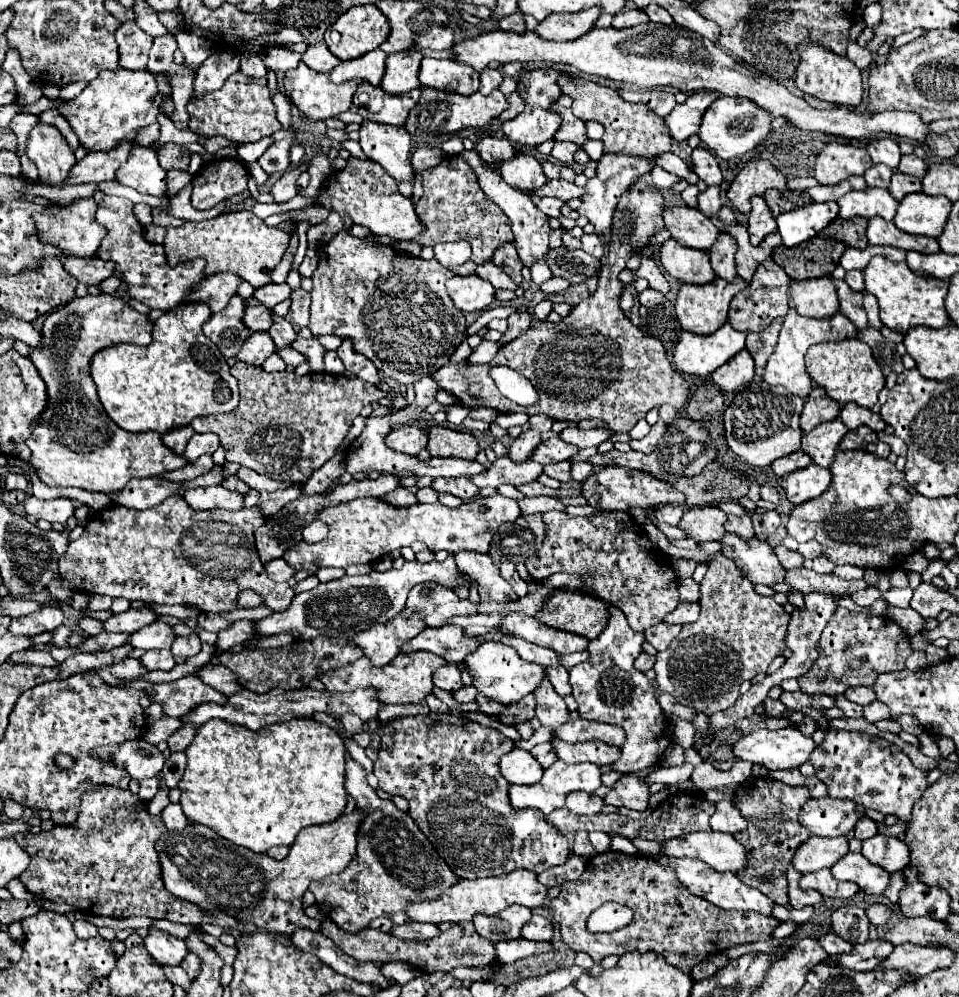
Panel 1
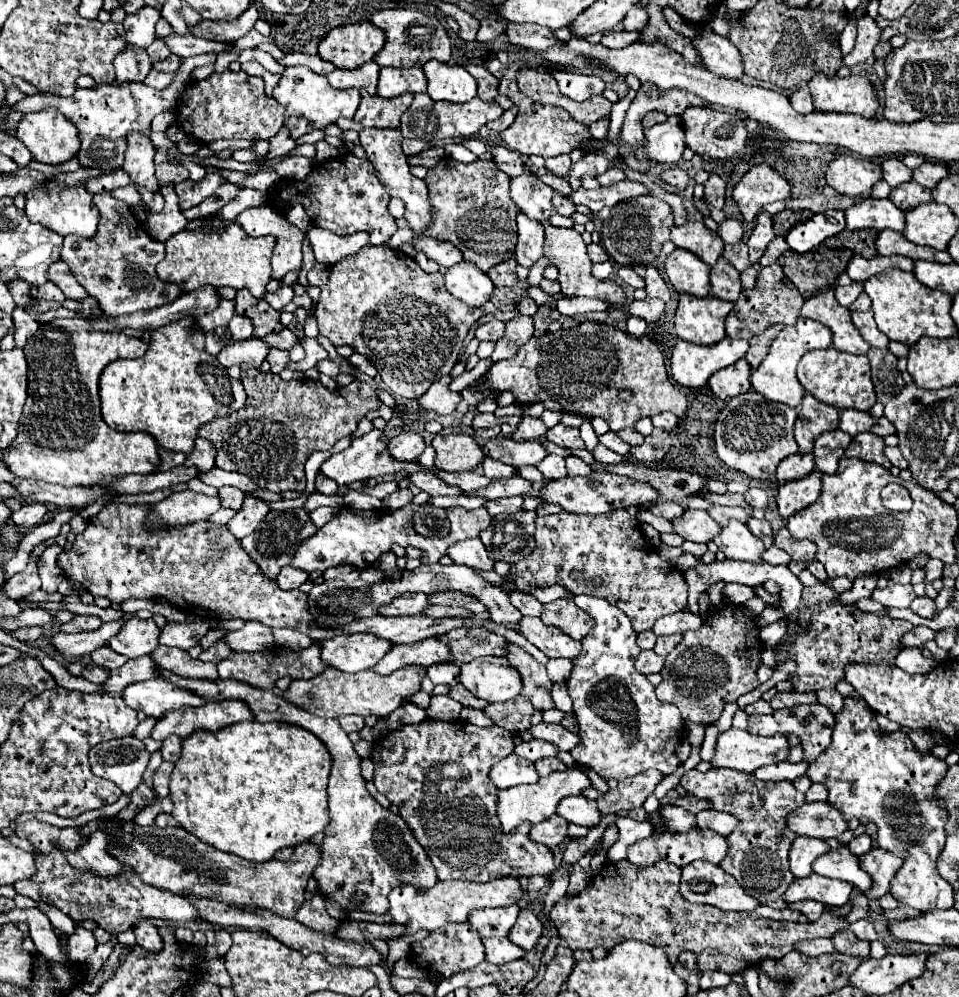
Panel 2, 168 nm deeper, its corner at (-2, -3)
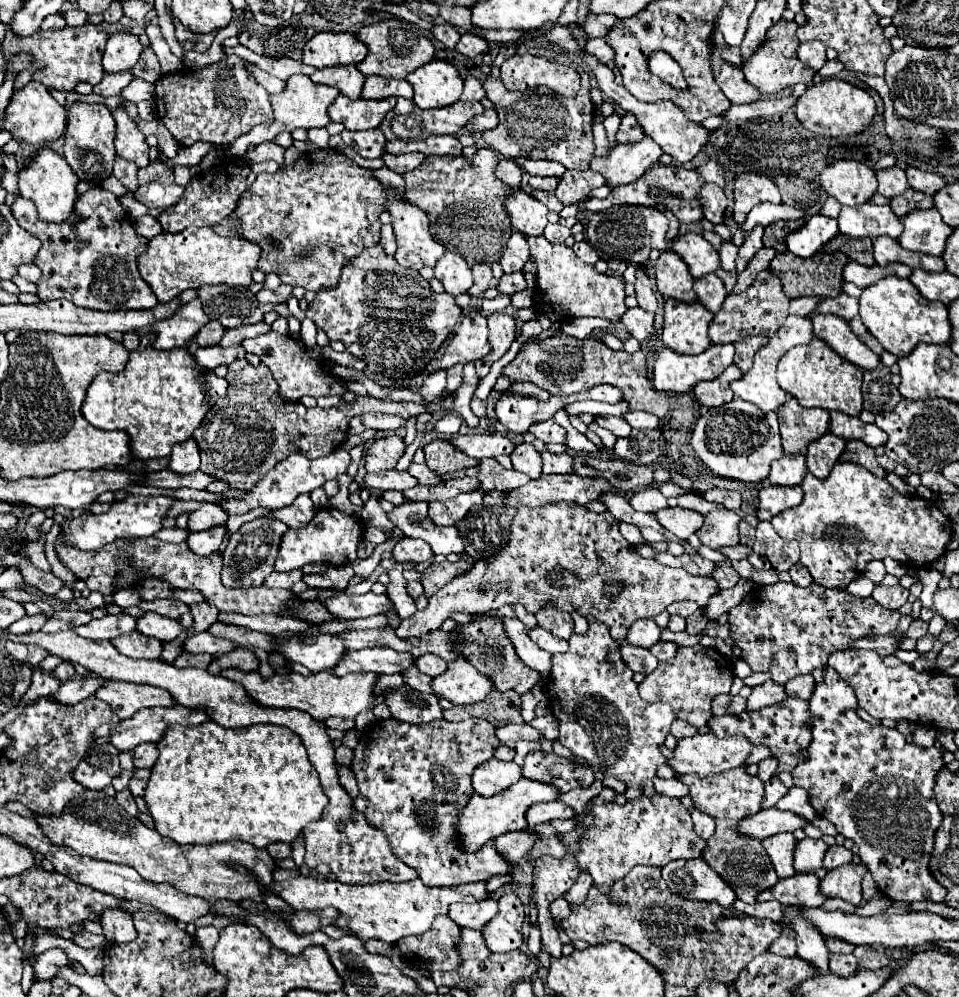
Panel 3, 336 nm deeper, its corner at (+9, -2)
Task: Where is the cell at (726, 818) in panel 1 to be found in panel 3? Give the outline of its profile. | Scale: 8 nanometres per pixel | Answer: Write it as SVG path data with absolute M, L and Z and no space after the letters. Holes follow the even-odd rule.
M690 810L690 814L692 814L692 822L694 822L694 828L696 828L696 834L702 836L704 840L708 840L716 830L714 818L704 814L704 812L700 812L700 810Z

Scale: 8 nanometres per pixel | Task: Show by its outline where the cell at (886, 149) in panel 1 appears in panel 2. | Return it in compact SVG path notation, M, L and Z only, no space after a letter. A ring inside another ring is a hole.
M887 157L887 159L883 159L881 169L883 169L883 179L885 179L891 187L897 187L897 185L907 183L907 181L913 179L913 171L911 171L909 167L905 167L897 157Z

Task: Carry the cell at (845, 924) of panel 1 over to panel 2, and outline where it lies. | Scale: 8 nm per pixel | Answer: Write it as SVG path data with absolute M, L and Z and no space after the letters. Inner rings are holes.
M845 929L843 933L837 933L835 939L833 939L833 945L835 945L837 953L863 957L863 959L869 955L869 943L867 941L859 941L849 929Z

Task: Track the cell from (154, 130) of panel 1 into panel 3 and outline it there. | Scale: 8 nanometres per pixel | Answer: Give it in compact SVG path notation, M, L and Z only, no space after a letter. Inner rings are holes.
M134 77L130 84L123 88L121 96L137 104L140 101L154 99L155 87L152 83Z

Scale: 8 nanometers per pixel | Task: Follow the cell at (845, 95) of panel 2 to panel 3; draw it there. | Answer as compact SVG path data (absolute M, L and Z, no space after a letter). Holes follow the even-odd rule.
M828 78L820 84L810 86L796 102L796 118L798 122L818 136L828 138L848 138L868 128L876 114L874 98L864 90L846 80Z

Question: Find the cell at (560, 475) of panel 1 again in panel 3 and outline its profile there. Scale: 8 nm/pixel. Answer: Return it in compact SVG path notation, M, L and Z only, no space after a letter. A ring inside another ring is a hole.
M518 444L514 448L514 452L510 454L514 470L528 474L530 478L540 478L542 474L542 456L538 454L538 450L532 444Z

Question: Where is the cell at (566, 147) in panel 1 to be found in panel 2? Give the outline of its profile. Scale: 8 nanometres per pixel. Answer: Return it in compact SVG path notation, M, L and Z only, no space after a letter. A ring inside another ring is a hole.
M559 155L559 157L553 157L553 159L545 159L545 169L549 173L559 175L559 177L567 177L569 167L571 167L569 155Z

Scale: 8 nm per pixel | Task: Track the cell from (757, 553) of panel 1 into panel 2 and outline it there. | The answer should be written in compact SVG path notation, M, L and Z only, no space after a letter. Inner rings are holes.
M731 519L717 537L713 537L715 545L719 551L725 553L727 559L737 559L737 561L751 561L759 563L761 553L765 551L763 541L757 539L745 523Z

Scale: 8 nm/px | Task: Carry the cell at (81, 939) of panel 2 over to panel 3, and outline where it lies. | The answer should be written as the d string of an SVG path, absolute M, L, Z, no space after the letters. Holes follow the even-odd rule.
M62 948L46 950L44 954L38 956L38 964L34 968L36 980L50 980L50 978L54 978L56 970L60 966L66 966L66 964L68 964L68 954Z

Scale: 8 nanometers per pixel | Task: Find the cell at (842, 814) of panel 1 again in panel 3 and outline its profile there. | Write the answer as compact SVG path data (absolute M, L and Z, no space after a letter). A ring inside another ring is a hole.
M766 808L754 816L744 818L744 822L740 822L740 832L748 834L748 836L756 836L758 840L764 840L764 838L780 834L780 832L794 832L794 830L806 828L808 824L810 822L806 818L802 818L794 812Z

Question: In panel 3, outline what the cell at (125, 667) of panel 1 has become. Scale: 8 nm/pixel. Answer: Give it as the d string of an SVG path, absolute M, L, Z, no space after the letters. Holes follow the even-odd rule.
M62 662L56 670L54 670L54 676L58 678L58 680L70 680L70 678L74 678L76 676L76 670L74 670L74 666L72 664L68 664L68 662Z

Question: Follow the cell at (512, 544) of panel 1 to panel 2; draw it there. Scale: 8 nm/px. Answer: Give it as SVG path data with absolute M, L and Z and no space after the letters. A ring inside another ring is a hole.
M521 511L517 515L497 515L491 529L483 529L479 539L489 549L493 561L513 563L529 555L535 547L535 511Z

